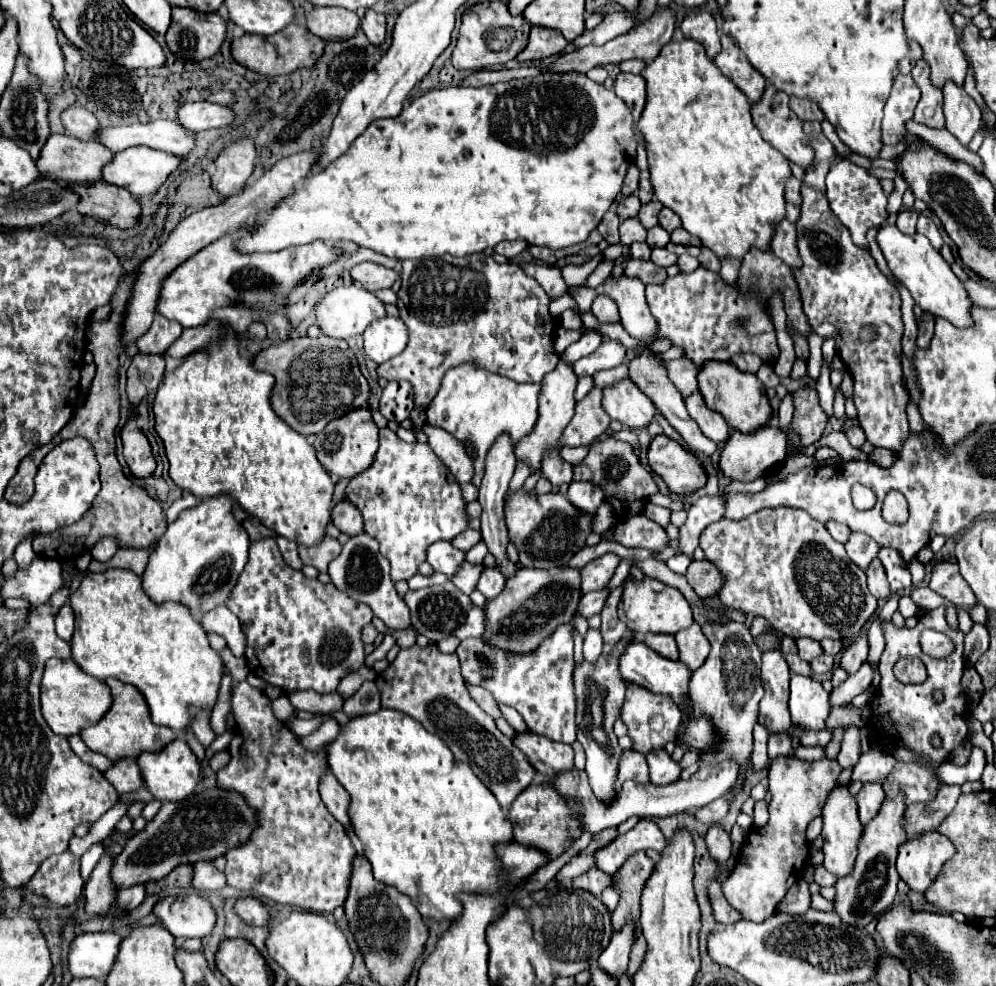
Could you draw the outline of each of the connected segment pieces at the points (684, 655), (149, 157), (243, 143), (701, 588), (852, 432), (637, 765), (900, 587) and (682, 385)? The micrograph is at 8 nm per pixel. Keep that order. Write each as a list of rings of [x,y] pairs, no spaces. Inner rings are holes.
[[[692,623],[692,627],[678,631],[674,637],[680,649],[680,661],[686,663],[690,671],[696,671],[698,667],[702,667],[710,653],[710,643],[704,637],[700,625]]]
[[[128,147],[114,153],[112,161],[102,167],[102,179],[124,187],[134,197],[154,193],[166,177],[178,169],[180,157],[160,153],[148,147]]]
[[[240,137],[226,145],[214,159],[216,171],[212,175],[212,187],[222,195],[236,195],[244,189],[246,179],[252,175],[256,163],[256,147],[252,137]]]
[[[706,559],[704,561],[692,561],[688,571],[686,571],[686,579],[688,579],[690,587],[702,599],[714,597],[722,589],[724,577],[720,577],[720,575],[722,573],[718,571],[718,567]]]
[[[854,425],[854,427],[848,427],[848,429],[846,429],[846,437],[848,437],[850,445],[854,445],[854,447],[860,447],[860,445],[866,441],[866,437],[864,437],[864,431],[862,431],[858,425]]]
[[[626,749],[622,751],[620,763],[618,763],[618,777],[616,777],[616,789],[620,789],[620,785],[624,781],[638,781],[638,783],[648,783],[648,763],[646,757],[634,749]]]
[[[880,549],[878,551],[878,559],[882,561],[882,565],[886,569],[892,593],[896,593],[896,591],[908,591],[912,587],[910,571],[900,561],[900,553],[896,553],[894,549]]]
[[[682,357],[674,361],[664,361],[664,367],[668,371],[668,379],[682,393],[682,399],[688,399],[692,393],[698,393],[698,369],[692,365],[692,361]]]

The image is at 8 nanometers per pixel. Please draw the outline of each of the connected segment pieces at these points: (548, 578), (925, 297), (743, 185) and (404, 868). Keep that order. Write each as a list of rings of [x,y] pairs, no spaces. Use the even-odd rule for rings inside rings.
[[[518,569],[504,585],[500,597],[484,605],[482,641],[512,655],[526,655],[540,647],[560,625],[568,625],[580,597],[580,571],[576,569]]]
[[[882,225],[876,233],[876,241],[894,277],[910,291],[914,301],[924,311],[930,311],[936,317],[944,317],[952,321],[952,325],[956,327],[968,327],[972,323],[972,317],[968,317],[968,309],[972,307],[972,301],[962,281],[952,273],[950,265],[942,259],[942,255],[930,245],[930,241],[924,235],[920,233],[906,235],[896,225]]]
[[[694,39],[664,45],[660,55],[644,67],[642,77],[646,79],[648,99],[636,127],[646,145],[650,183],[656,199],[678,213],[682,227],[700,237],[702,245],[712,249],[720,259],[742,259],[750,247],[770,251],[774,225],[784,219],[784,181],[792,173],[788,159],[764,141],[754,127],[748,97],[720,73],[708,59],[704,47]]]
[[[380,709],[376,713],[352,717],[352,719],[348,719],[346,725],[340,725],[340,731],[338,731],[336,739],[328,745],[326,761],[328,761],[328,767],[334,773],[334,777],[340,781],[340,785],[350,795],[350,807],[348,807],[350,825],[354,827],[354,833],[362,841],[364,855],[372,863],[374,877],[378,881],[384,881],[384,883],[396,887],[400,893],[412,897],[412,903],[420,909],[422,917],[436,919],[436,921],[440,921],[440,919],[454,921],[462,913],[462,905],[460,905],[460,899],[458,899],[460,893],[494,893],[500,887],[504,887],[508,877],[506,877],[504,869],[498,863],[498,857],[494,853],[494,843],[512,839],[512,823],[504,817],[504,811],[500,809],[496,797],[490,793],[488,787],[482,785],[482,781],[474,775],[474,771],[466,763],[456,761],[452,751],[448,749],[448,745],[440,737],[428,733],[416,719],[404,715],[402,711],[394,711],[394,709]]]

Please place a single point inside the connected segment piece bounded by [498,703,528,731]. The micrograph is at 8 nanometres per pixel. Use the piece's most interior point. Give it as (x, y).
(511, 715)

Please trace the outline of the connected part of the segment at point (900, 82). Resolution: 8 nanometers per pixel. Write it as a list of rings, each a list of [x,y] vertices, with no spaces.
[[[898,75],[896,85],[884,107],[882,119],[882,143],[898,145],[908,137],[906,121],[914,117],[916,103],[920,99],[920,89],[912,81],[912,75]]]

